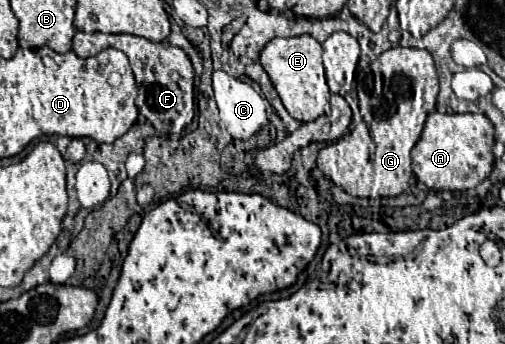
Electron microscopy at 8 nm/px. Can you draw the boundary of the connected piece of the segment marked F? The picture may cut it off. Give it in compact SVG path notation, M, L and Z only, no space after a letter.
M78 31L74 35L72 51L78 57L90 57L100 53L106 47L114 47L122 51L136 77L138 111L154 125L154 129L162 135L180 133L194 119L194 69L188 55L170 43L152 43L144 37L136 35L106 35L106 33L84 33Z

